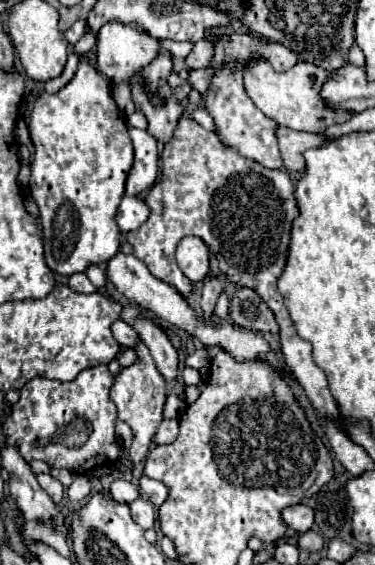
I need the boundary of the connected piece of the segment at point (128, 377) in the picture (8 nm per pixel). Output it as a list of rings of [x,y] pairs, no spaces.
[[[143,342],[137,344],[137,362],[129,368],[123,368],[121,374],[115,378],[113,390],[111,390],[111,398],[117,406],[119,418],[131,426],[135,438],[133,444],[129,448],[129,456],[133,460],[133,464],[141,464],[153,444],[153,438],[157,434],[157,428],[163,420],[163,404],[165,404],[165,380],[158,372],[147,346]]]

